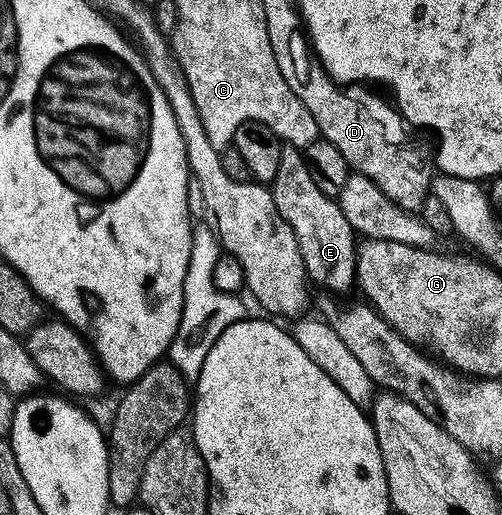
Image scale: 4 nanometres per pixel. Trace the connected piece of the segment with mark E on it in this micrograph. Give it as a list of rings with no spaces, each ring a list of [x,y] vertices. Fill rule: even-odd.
[[[290,145],[279,153],[279,163],[275,167],[275,179],[269,185],[277,213],[293,229],[297,245],[301,249],[303,264],[312,284],[320,283],[324,292],[347,291],[356,286],[355,253],[357,233],[349,225],[345,213],[341,213],[338,202],[332,196],[317,189],[317,181],[309,173],[304,152]]]

